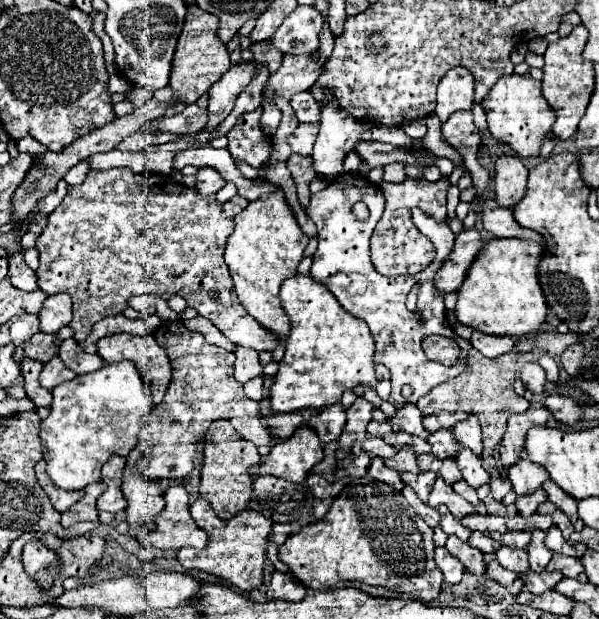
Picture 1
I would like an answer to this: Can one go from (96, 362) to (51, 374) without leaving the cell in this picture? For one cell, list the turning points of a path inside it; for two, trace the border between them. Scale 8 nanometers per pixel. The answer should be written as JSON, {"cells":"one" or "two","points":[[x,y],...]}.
{"cells":"two","points":[[57,356],[60,357],[60,359],[64,362],[64,365],[66,365],[68,369],[71,369],[74,373],[76,373],[77,376]]}

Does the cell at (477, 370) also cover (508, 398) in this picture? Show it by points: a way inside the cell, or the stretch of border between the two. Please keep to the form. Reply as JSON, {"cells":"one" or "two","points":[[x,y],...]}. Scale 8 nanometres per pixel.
{"cells":"one","points":[[495,384]]}

